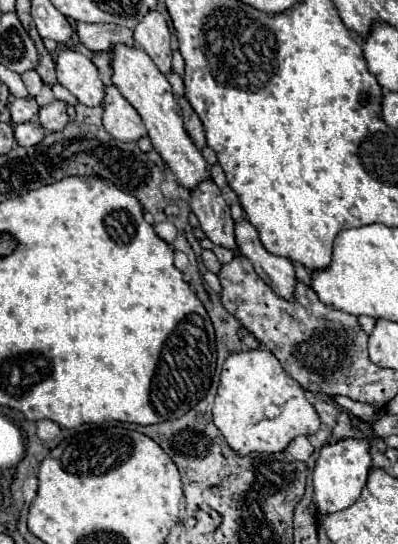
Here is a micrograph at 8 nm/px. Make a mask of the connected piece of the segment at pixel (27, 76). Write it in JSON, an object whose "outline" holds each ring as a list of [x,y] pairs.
{"outline":[[[30,69],[30,71],[26,71],[24,75],[22,75],[22,81],[24,81],[24,85],[26,85],[26,89],[28,89],[28,93],[32,95],[32,97],[36,97],[38,93],[40,93],[40,89],[42,89],[42,79],[40,79],[40,75],[34,71],[34,69]]]}

